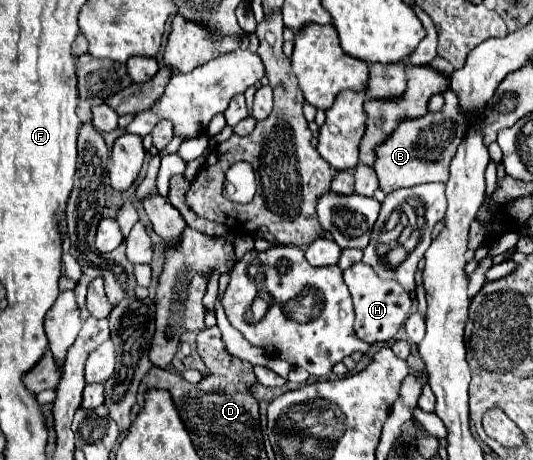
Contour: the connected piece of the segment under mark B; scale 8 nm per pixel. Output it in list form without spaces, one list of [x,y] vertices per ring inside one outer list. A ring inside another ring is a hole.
[[[450,89],[442,91],[446,105],[438,113],[428,113],[420,119],[410,119],[398,125],[398,129],[380,145],[376,147],[376,165],[374,171],[380,181],[380,189],[384,193],[392,193],[402,187],[414,187],[420,183],[432,181],[448,181],[448,165],[456,153],[460,139],[464,137],[466,123],[458,111],[458,99]],[[424,135],[432,135],[432,143],[424,139]]]

